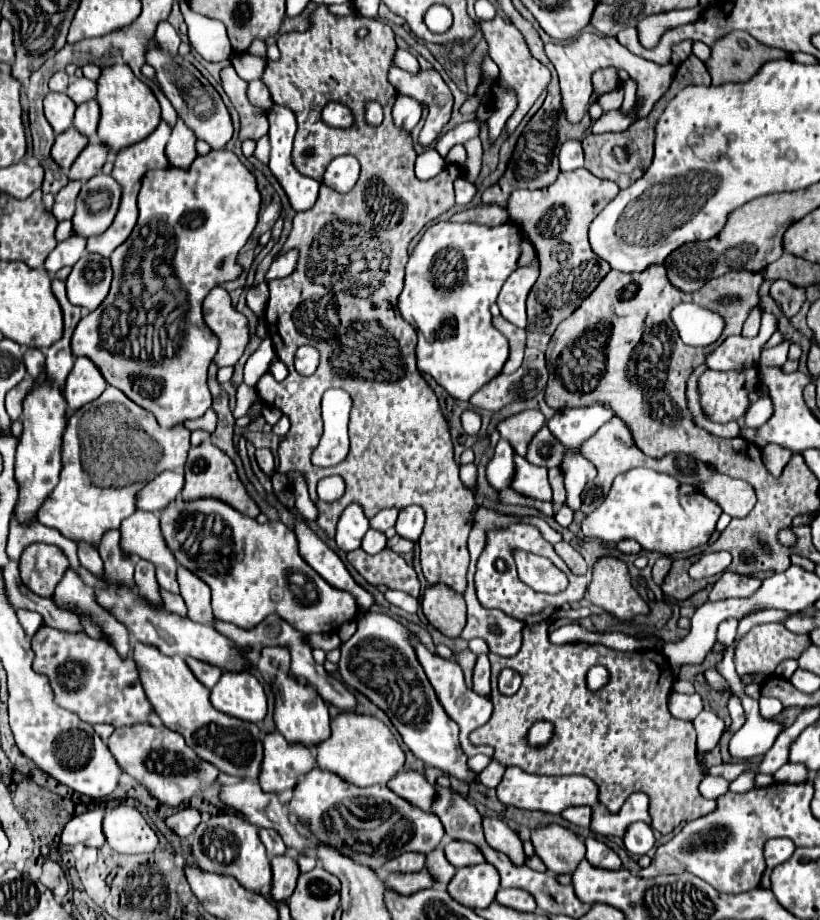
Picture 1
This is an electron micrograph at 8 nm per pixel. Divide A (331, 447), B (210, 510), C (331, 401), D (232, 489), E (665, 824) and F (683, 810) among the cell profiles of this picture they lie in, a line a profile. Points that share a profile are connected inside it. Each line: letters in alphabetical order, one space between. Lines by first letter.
A C
B
D
E F

